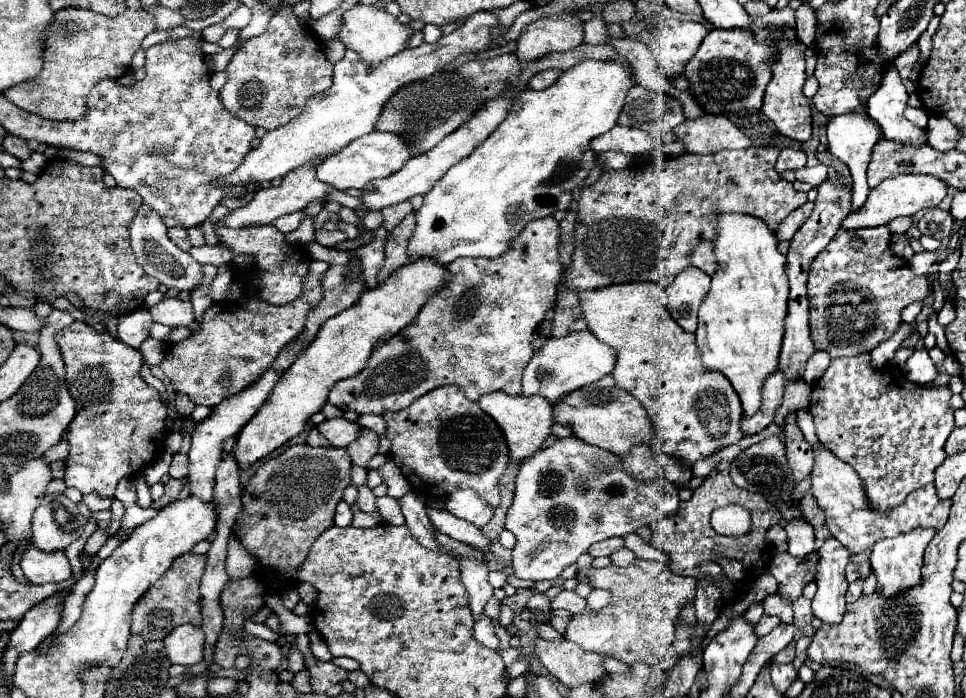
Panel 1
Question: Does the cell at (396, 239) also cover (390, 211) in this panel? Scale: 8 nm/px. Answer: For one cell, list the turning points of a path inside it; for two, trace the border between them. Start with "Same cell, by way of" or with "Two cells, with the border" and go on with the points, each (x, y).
Two cells, with the border (388, 231), (395, 229), (407, 216), (410, 216), (412, 213), (415, 212)

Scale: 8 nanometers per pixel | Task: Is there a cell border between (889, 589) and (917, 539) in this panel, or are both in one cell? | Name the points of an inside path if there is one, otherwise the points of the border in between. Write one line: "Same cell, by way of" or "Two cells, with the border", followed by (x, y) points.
Same cell, by way of (892, 571)

